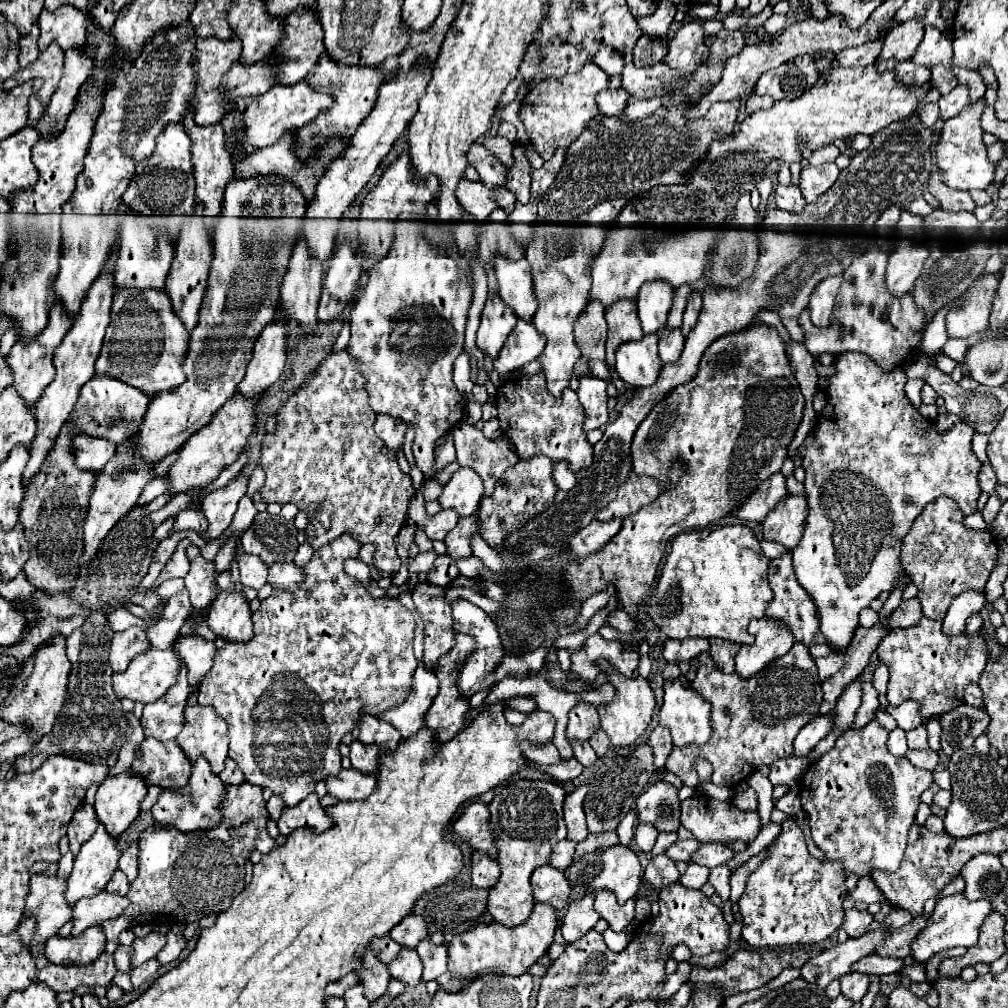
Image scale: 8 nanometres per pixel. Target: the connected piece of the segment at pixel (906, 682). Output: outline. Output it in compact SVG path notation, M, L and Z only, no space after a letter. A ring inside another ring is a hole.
M922 618L914 628L890 632L876 652L880 662L890 670L886 694L890 706L900 706L904 700L918 700L922 704L920 712L924 720L930 716L942 716L944 712L960 706L964 686L968 682L978 682L984 670L984 660L988 660L988 648L982 640L982 634L968 636L964 632L948 638L942 634L942 620L930 618Z

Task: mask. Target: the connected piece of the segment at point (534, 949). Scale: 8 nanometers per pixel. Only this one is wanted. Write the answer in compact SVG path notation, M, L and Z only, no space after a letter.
M534 904L534 912L530 918L514 928L508 928L498 922L480 922L468 932L456 936L448 946L448 970L438 978L440 988L446 992L462 990L466 984L476 980L482 974L510 974L520 976L524 974L540 956L544 956L554 942L554 934L558 930L556 910L550 904Z

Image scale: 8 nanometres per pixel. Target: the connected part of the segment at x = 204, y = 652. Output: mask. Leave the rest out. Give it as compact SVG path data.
M190 634L190 636L180 636L176 638L174 648L182 656L186 668L188 668L188 680L192 686L198 686L202 676L210 670L216 644L212 640L204 640L202 636Z

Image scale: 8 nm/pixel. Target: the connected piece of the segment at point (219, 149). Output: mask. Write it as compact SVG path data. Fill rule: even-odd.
M194 108L184 116L182 124L186 126L194 146L192 146L192 164L194 164L194 178L196 178L196 202L204 204L204 214L206 216L218 216L220 206L222 206L222 196L226 184L234 178L234 166L232 158L226 150L226 138L224 130L220 124L210 124L210 126L198 126L194 124Z

